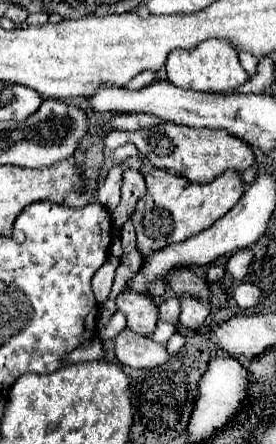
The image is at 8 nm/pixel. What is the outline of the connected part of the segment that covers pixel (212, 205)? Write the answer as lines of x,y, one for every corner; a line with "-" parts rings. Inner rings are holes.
152,169
146,175
146,195
136,203
132,223
136,227
136,249
140,255
150,255
166,245
180,243
224,217
242,197
242,181
238,173
226,173
212,183
190,183
180,175

